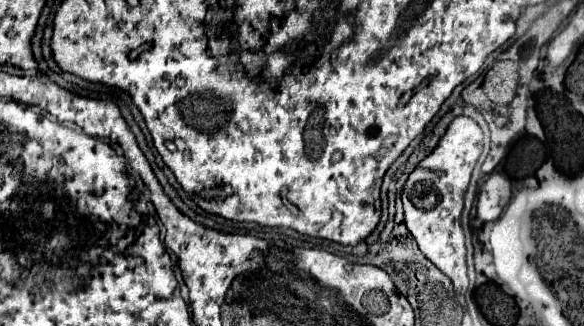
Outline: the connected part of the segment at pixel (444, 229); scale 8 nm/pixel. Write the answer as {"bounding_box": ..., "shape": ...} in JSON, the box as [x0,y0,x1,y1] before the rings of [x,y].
{"bounding_box":[402,117,482,293],"shape":[[[456,117],[446,129],[438,147],[410,173],[402,191],[408,231],[416,239],[422,253],[430,255],[430,261],[440,271],[450,273],[454,289],[460,289],[460,293],[464,293],[466,285],[466,246],[460,213],[464,209],[466,189],[480,153],[482,129],[470,117]]]}

